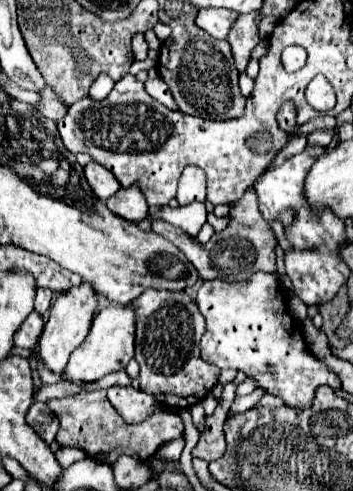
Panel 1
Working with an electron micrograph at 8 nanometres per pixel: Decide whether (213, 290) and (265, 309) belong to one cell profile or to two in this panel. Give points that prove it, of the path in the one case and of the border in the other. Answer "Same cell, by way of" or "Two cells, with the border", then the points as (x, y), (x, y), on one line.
Same cell, by way of (240, 300)

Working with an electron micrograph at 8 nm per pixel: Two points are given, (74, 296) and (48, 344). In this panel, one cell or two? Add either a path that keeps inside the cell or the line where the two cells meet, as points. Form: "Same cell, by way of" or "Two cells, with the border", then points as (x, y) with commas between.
Same cell, by way of (66, 321)

